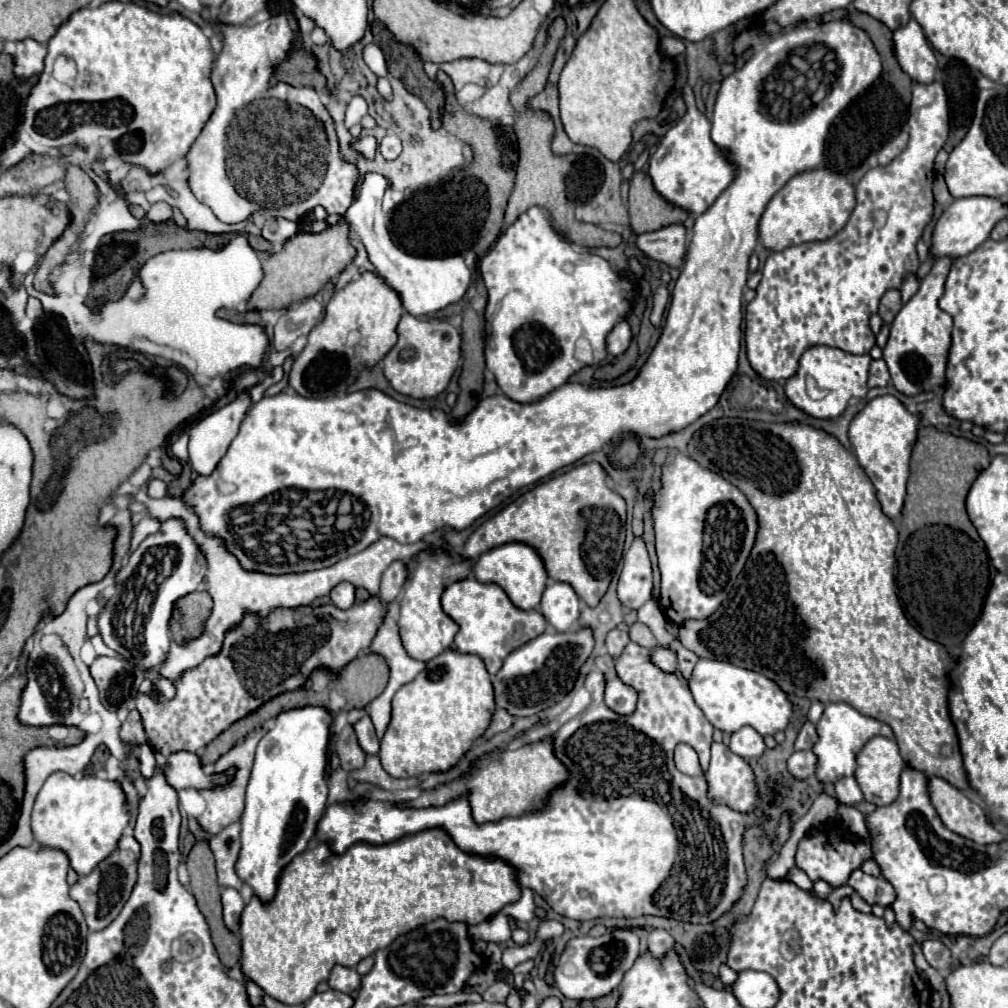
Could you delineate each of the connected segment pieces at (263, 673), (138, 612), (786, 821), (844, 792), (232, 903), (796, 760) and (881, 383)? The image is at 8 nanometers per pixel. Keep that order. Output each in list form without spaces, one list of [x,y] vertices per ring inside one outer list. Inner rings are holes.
[[[377,595],[347,611],[335,605],[305,605],[275,609],[265,617],[245,613],[243,619],[225,633],[223,647],[217,655],[183,671],[181,677],[173,681],[177,689],[173,699],[165,699],[157,687],[151,687],[145,695],[135,695],[143,725],[147,725],[151,749],[161,759],[177,751],[197,753],[229,725],[267,703],[267,699],[305,683],[303,667],[331,667],[331,671],[339,671],[371,645],[385,613],[387,605]]]
[[[177,517],[163,521],[159,533],[149,535],[117,573],[117,593],[99,615],[99,633],[103,641],[143,671],[157,667],[167,657],[167,647],[171,643],[169,619],[173,603],[197,591],[205,571],[207,559],[189,535],[185,523]]]
[[[785,811],[783,815],[781,815],[781,819],[779,819],[779,825],[777,825],[777,843],[785,843],[787,839],[789,839],[789,835],[791,835],[791,811]]]
[[[855,777],[839,779],[839,783],[835,783],[835,791],[837,791],[839,803],[843,803],[843,805],[859,805],[863,801],[863,793],[861,793]]]
[[[231,887],[223,889],[221,901],[223,901],[223,919],[225,919],[227,927],[231,931],[237,931],[239,929],[239,915],[241,915],[241,911],[245,907],[239,891],[237,889],[231,889]]]
[[[795,751],[787,759],[787,769],[795,779],[803,781],[815,773],[815,755],[811,755],[811,751]]]
[[[883,359],[871,361],[869,387],[885,387],[887,383],[889,383],[889,371],[887,371],[887,365],[883,363]]]

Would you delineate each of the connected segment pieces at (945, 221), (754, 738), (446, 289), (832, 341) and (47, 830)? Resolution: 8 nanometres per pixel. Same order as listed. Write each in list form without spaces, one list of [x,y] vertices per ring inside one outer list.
[[[983,197],[955,199],[949,207],[943,209],[941,217],[933,227],[929,255],[933,255],[935,259],[941,259],[941,257],[959,259],[963,255],[969,255],[971,251],[975,251],[975,247],[979,247],[989,237],[991,229],[1005,215],[1007,215],[1007,207],[999,199],[983,199]]]
[[[741,727],[731,735],[729,749],[745,759],[751,759],[755,755],[763,755],[765,743],[763,743],[763,737],[753,727]]]
[[[365,173],[355,191],[355,199],[345,213],[345,219],[353,225],[353,231],[359,235],[361,243],[365,245],[369,259],[375,265],[375,271],[383,275],[383,279],[387,279],[387,283],[391,283],[395,291],[399,291],[403,307],[411,315],[419,317],[419,315],[441,311],[465,295],[471,283],[471,271],[465,267],[463,257],[459,255],[451,259],[427,259],[427,257],[413,257],[397,249],[389,237],[389,231],[383,229],[383,223],[387,223],[387,215],[381,209],[385,187],[387,187],[387,181],[383,175]]]
[[[915,83],[913,85],[913,99],[911,99],[911,107],[909,107],[909,145],[907,149],[895,157],[889,165],[879,165],[879,167],[873,167],[869,169],[863,179],[857,183],[855,187],[855,195],[857,195],[857,207],[855,211],[851,213],[851,219],[849,223],[833,237],[825,239],[825,241],[815,241],[815,243],[803,243],[803,245],[797,245],[797,247],[787,247],[783,251],[777,251],[777,253],[771,253],[763,265],[763,277],[755,289],[755,299],[747,305],[747,313],[745,313],[745,351],[749,351],[747,359],[751,363],[751,367],[755,369],[757,375],[761,375],[763,379],[767,381],[781,381],[781,379],[789,379],[797,373],[799,369],[799,359],[801,355],[815,347],[815,345],[827,345],[827,347],[837,347],[837,349],[843,349],[847,353],[853,353],[853,355],[865,355],[871,351],[871,347],[875,345],[875,335],[873,331],[869,329],[869,317],[873,313],[877,313],[877,307],[879,307],[879,301],[883,297],[885,291],[889,289],[899,289],[901,283],[905,281],[905,277],[909,273],[915,273],[917,267],[919,267],[919,257],[917,257],[917,251],[915,251],[915,243],[919,241],[925,225],[929,223],[931,215],[933,215],[933,161],[935,161],[935,155],[937,151],[945,145],[947,141],[947,135],[949,135],[949,115],[947,115],[947,99],[945,99],[945,89],[941,83],[929,83],[929,85],[921,85],[921,83]]]
[[[63,771],[53,773],[41,787],[35,807],[31,829],[41,847],[51,847],[67,853],[69,865],[79,877],[89,875],[111,851],[115,851],[123,829],[129,823],[125,813],[125,797],[115,781],[105,781],[95,775],[75,779]]]

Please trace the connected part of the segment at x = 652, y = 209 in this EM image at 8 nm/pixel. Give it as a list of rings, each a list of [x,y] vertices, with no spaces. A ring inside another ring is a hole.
[[[637,171],[629,187],[629,219],[637,235],[647,231],[657,231],[661,227],[683,223],[691,217],[689,211],[665,201],[653,187],[653,181],[647,173]]]

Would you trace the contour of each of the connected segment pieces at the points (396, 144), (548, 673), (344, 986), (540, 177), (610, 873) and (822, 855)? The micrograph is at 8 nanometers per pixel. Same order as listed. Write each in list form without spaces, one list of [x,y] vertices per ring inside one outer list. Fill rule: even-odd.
[[[389,133],[389,135],[385,135],[383,137],[383,141],[379,143],[379,151],[381,151],[381,155],[385,157],[385,159],[397,159],[399,157],[399,153],[401,153],[401,139],[397,137],[397,135],[393,135],[393,133]]]
[[[577,627],[569,633],[541,633],[507,655],[501,671],[493,675],[495,703],[515,717],[537,715],[559,703],[575,685],[581,665],[595,645],[591,627]]]
[[[335,965],[333,967],[333,971],[331,971],[331,975],[329,975],[329,987],[331,989],[335,989],[335,991],[343,991],[343,993],[353,993],[357,987],[359,987],[359,983],[361,983],[361,977],[359,977],[359,973],[355,971],[355,969],[351,969],[351,967],[343,967],[343,965]]]
[[[557,17],[549,31],[547,31],[547,45],[543,49],[543,53],[539,55],[539,63],[527,73],[527,77],[519,83],[519,87],[511,93],[511,105],[513,109],[519,113],[515,127],[517,133],[517,141],[519,141],[519,165],[517,165],[517,179],[515,179],[515,189],[511,193],[509,205],[507,205],[507,213],[505,213],[505,225],[503,229],[507,229],[523,211],[527,211],[533,205],[539,205],[543,209],[547,209],[551,213],[551,219],[557,227],[557,231],[561,231],[563,235],[567,235],[567,239],[571,239],[571,243],[583,245],[583,247],[617,247],[621,243],[621,235],[615,231],[605,231],[597,225],[589,225],[583,221],[575,219],[575,203],[571,199],[567,199],[565,193],[565,179],[567,173],[573,165],[573,161],[577,159],[577,155],[569,153],[569,155],[555,155],[551,151],[551,139],[555,133],[555,125],[549,113],[537,113],[535,109],[529,107],[529,99],[533,99],[537,93],[541,93],[547,85],[547,75],[551,71],[551,63],[555,57],[555,51],[559,47],[559,41],[563,39],[567,31],[565,19]]]
[[[629,643],[623,651],[623,655],[615,661],[615,669],[619,671],[619,677],[623,679],[623,683],[631,683],[631,687],[635,687],[639,691],[639,703],[637,703],[637,711],[631,715],[631,717],[623,717],[623,715],[617,715],[615,711],[611,711],[605,703],[603,703],[603,675],[599,675],[599,671],[591,671],[585,679],[585,687],[591,691],[593,695],[593,703],[587,711],[583,711],[579,717],[567,721],[565,725],[561,725],[555,733],[551,733],[553,737],[553,753],[555,757],[567,767],[567,771],[571,773],[571,777],[563,783],[563,785],[557,785],[545,807],[539,809],[539,811],[529,811],[525,815],[519,815],[519,817],[503,817],[499,819],[497,823],[495,821],[489,821],[489,823],[475,823],[473,821],[473,815],[471,815],[471,807],[469,807],[469,801],[467,797],[459,797],[459,799],[451,799],[447,801],[445,805],[441,807],[421,807],[421,809],[415,809],[415,807],[399,807],[395,801],[377,801],[377,799],[367,799],[367,797],[357,797],[355,801],[345,801],[345,803],[333,803],[329,805],[319,823],[317,823],[317,829],[315,829],[315,839],[321,841],[321,843],[327,843],[331,853],[335,855],[341,855],[345,853],[345,849],[349,849],[351,845],[355,843],[371,843],[371,845],[385,845],[385,843],[393,843],[405,835],[413,835],[413,833],[419,833],[419,831],[425,831],[425,829],[443,829],[447,831],[447,835],[453,839],[453,843],[469,853],[469,855],[479,855],[479,857],[497,857],[497,859],[503,859],[505,863],[509,863],[513,869],[515,869],[515,875],[517,875],[517,883],[521,887],[527,887],[531,891],[535,891],[537,895],[541,895],[555,913],[559,915],[565,915],[569,919],[597,919],[597,917],[641,917],[641,915],[661,915],[661,917],[671,917],[671,919],[677,919],[677,921],[687,921],[687,923],[713,923],[715,919],[719,919],[721,915],[725,915],[733,905],[735,901],[739,901],[741,893],[743,893],[743,879],[745,879],[745,873],[741,871],[741,839],[743,839],[743,831],[745,831],[745,815],[739,815],[737,811],[731,811],[729,807],[723,807],[723,805],[715,805],[707,799],[707,781],[703,777],[689,777],[685,773],[681,773],[675,763],[673,763],[673,751],[677,747],[677,743],[689,743],[697,755],[699,755],[699,763],[701,763],[701,769],[707,771],[707,763],[709,763],[709,747],[713,743],[713,725],[707,721],[707,717],[703,715],[703,711],[695,705],[693,701],[693,695],[691,691],[681,683],[679,675],[677,673],[667,673],[663,669],[659,669],[653,661],[651,661],[651,649],[645,649],[645,647],[639,647],[637,643]],[[635,761],[637,767],[633,767],[631,771],[667,771],[671,783],[669,787],[673,787],[673,791],[669,789],[669,797],[665,799],[665,803],[657,803],[655,799],[647,799],[639,793],[633,793],[629,797],[609,797],[607,795],[607,787],[609,783],[613,781],[611,779],[611,765],[631,765]],[[679,869],[679,879],[673,881],[673,883],[667,883],[669,877],[673,877],[673,871]]]
[[[813,829],[813,831],[823,831],[823,833],[805,835],[801,839],[797,855],[795,855],[795,865],[799,869],[803,869],[811,877],[811,881],[825,879],[827,883],[831,883],[831,887],[845,885],[847,883],[847,875],[855,867],[859,867],[865,859],[871,857],[871,849],[869,849],[871,839],[869,837],[865,841],[849,843],[849,841],[843,841],[843,837],[839,835],[839,829]]]

